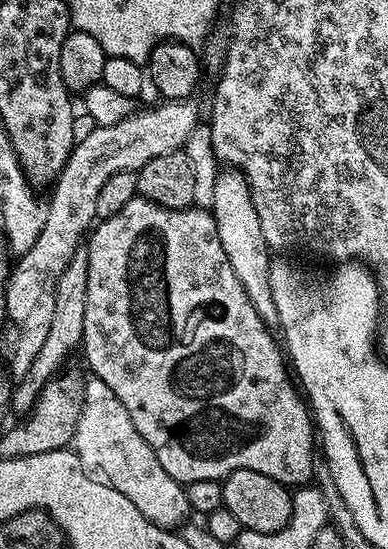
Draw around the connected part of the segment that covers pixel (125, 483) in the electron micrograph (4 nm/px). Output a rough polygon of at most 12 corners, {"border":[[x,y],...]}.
{"border":[[101,378],[85,380],[73,450],[133,504],[163,465]]}

